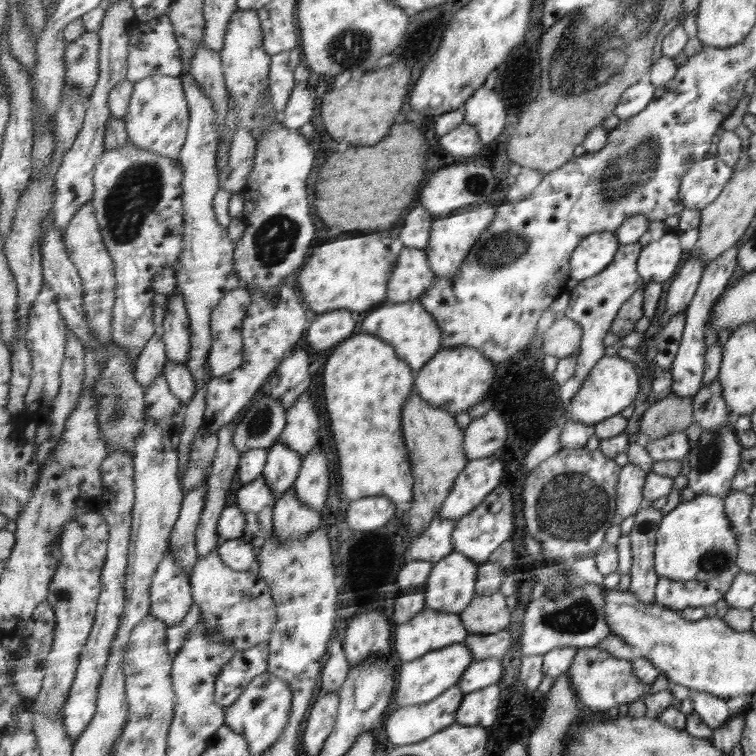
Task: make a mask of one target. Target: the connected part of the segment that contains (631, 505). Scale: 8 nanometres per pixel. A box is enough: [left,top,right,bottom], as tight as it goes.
[613,464,647,525]

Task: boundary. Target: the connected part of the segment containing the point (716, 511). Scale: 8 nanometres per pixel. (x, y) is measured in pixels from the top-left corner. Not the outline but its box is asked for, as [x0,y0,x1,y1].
[654,494,739,581]

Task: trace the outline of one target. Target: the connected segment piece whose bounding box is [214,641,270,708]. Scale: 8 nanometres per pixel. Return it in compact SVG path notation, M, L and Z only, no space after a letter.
M262 641L248 650L236 651L230 662L222 666L215 682L214 701L217 706L231 706L254 677L270 667L270 646Z

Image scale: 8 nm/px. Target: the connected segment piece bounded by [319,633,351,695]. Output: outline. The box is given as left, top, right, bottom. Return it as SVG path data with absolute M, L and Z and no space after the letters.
M336 633L336 636L332 637L331 646L328 649L327 664L323 668L320 694L326 694L328 691L339 692L350 669L350 663L346 659L346 653L343 649L342 636Z

